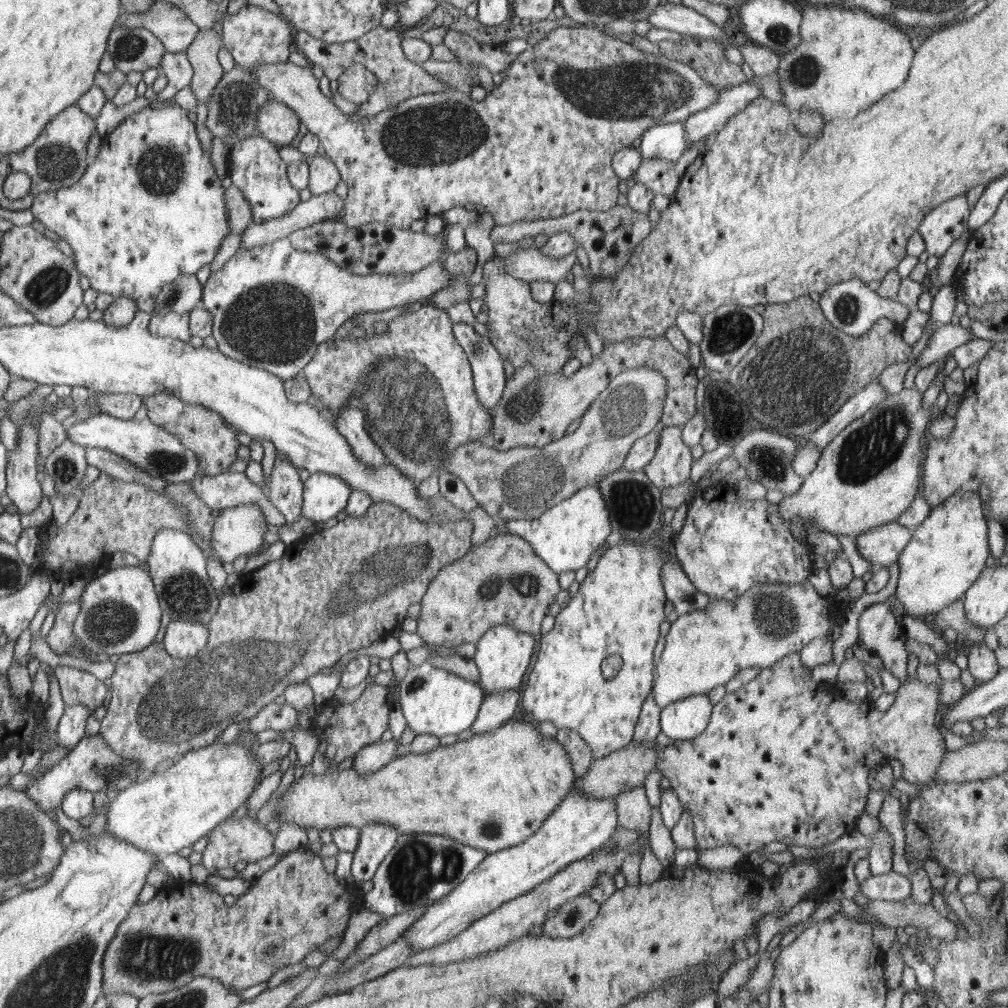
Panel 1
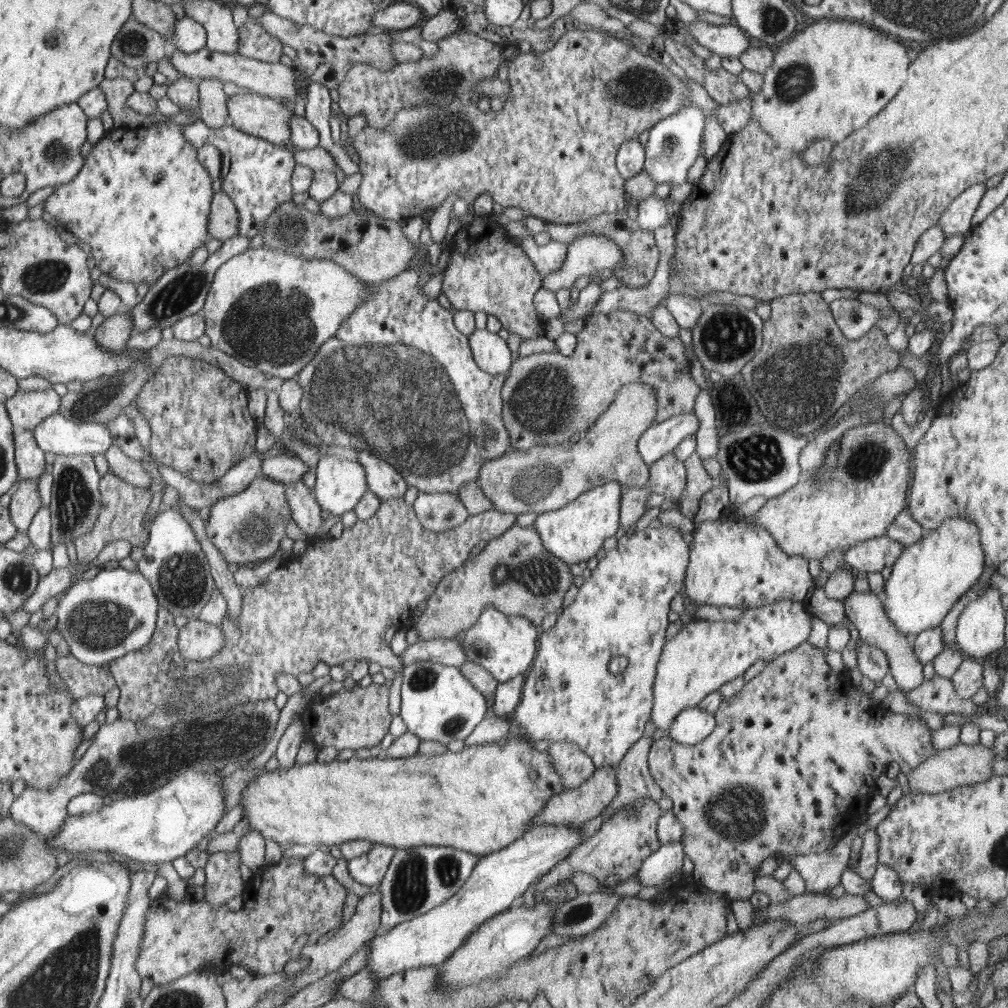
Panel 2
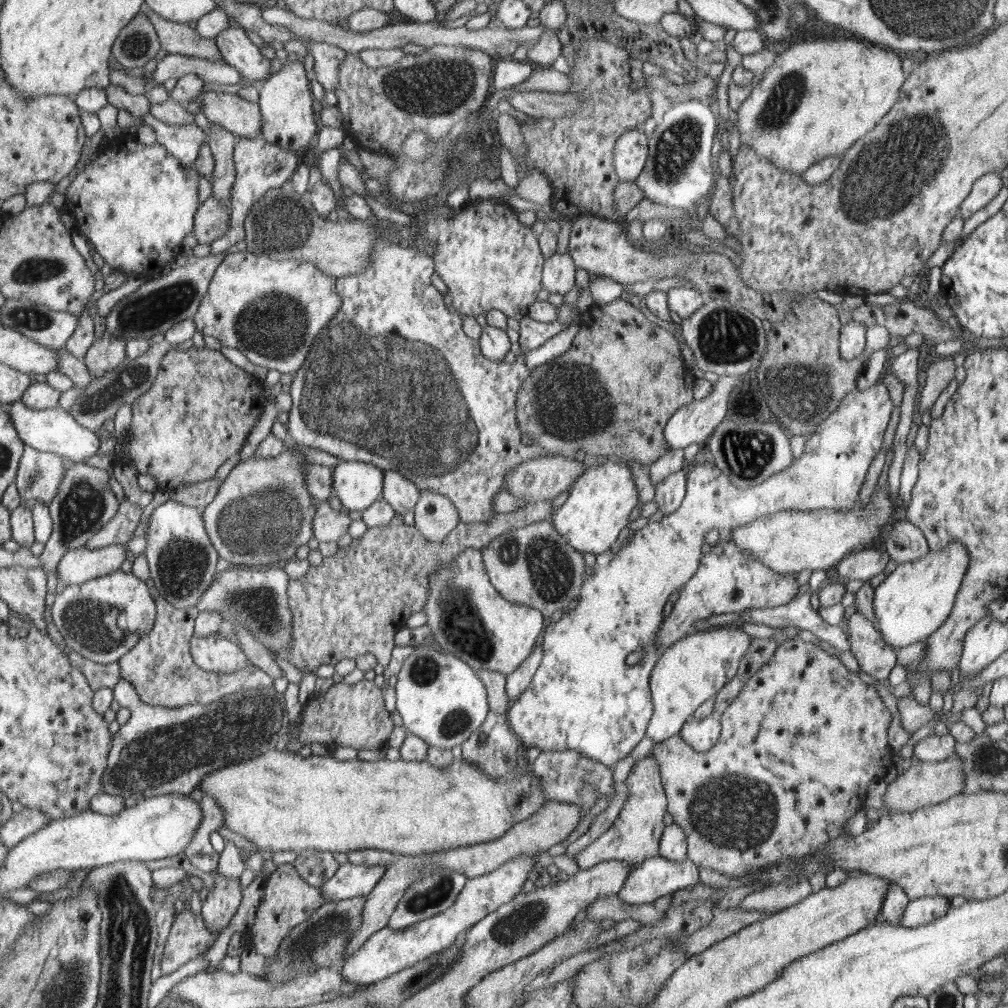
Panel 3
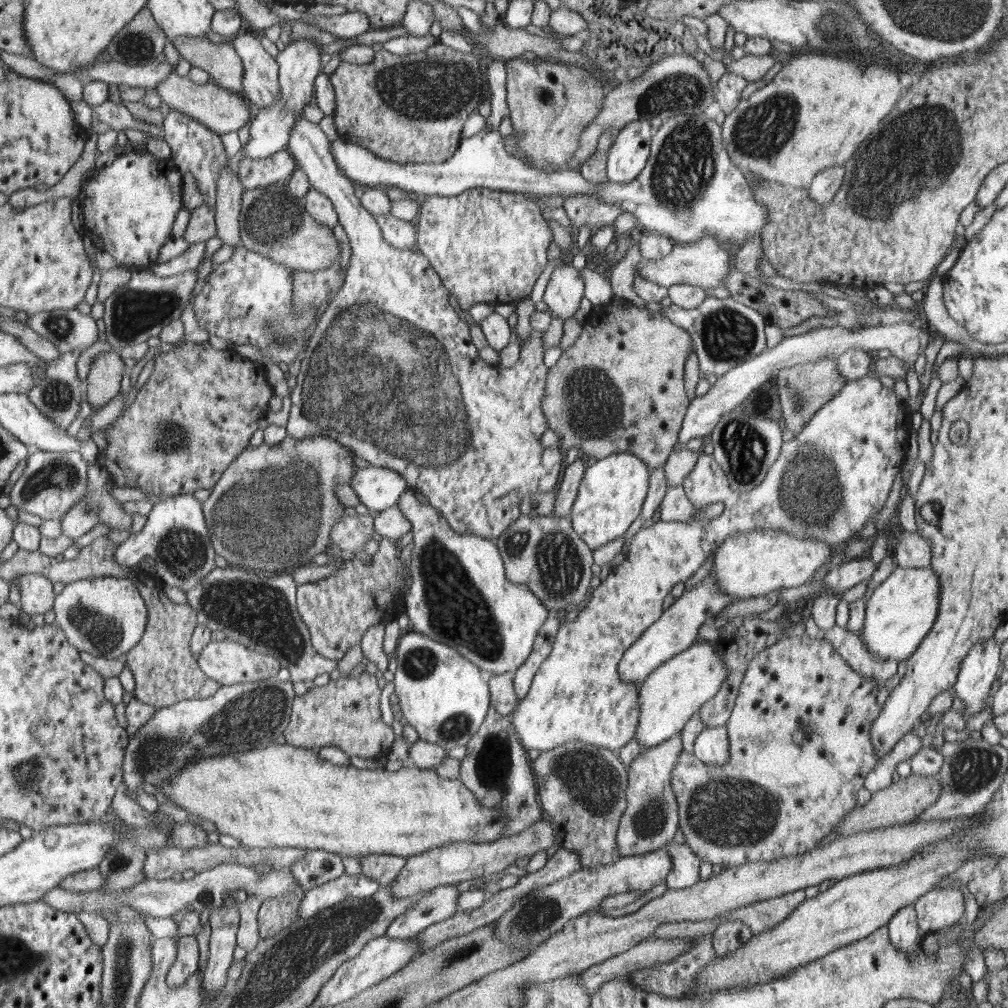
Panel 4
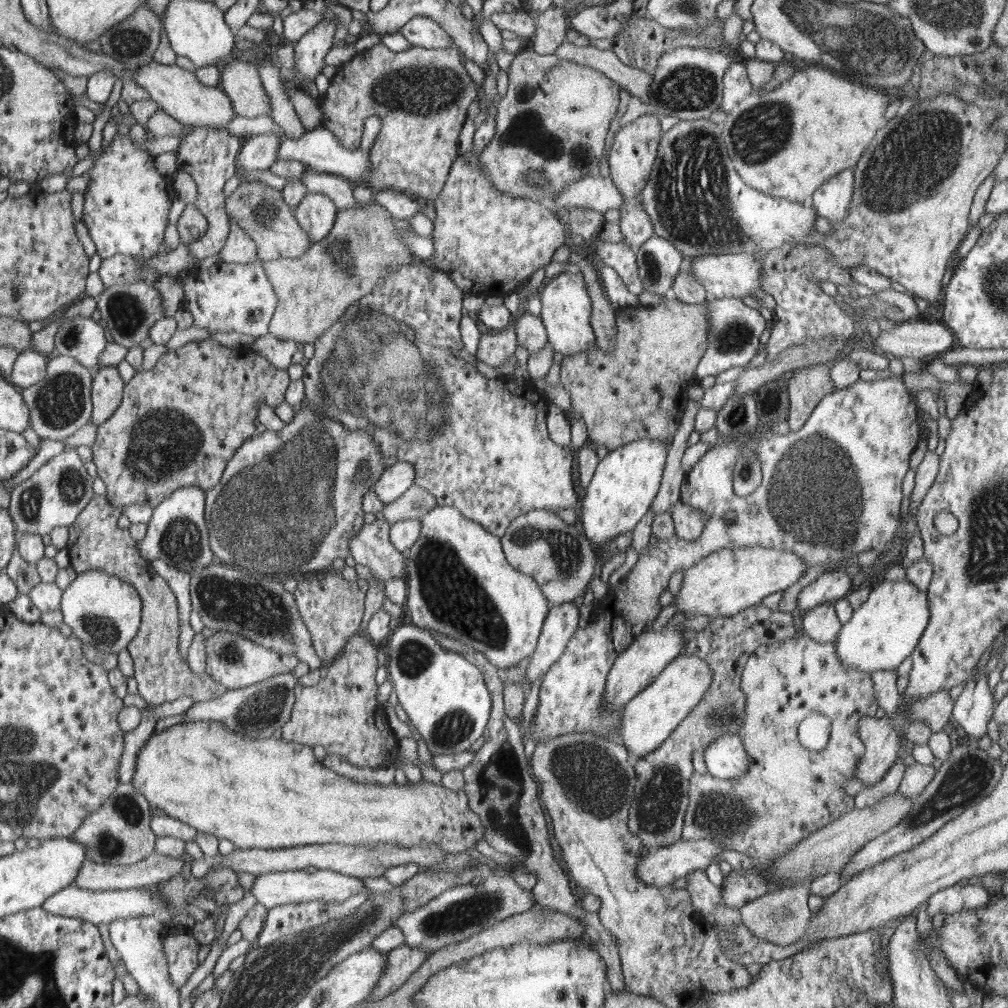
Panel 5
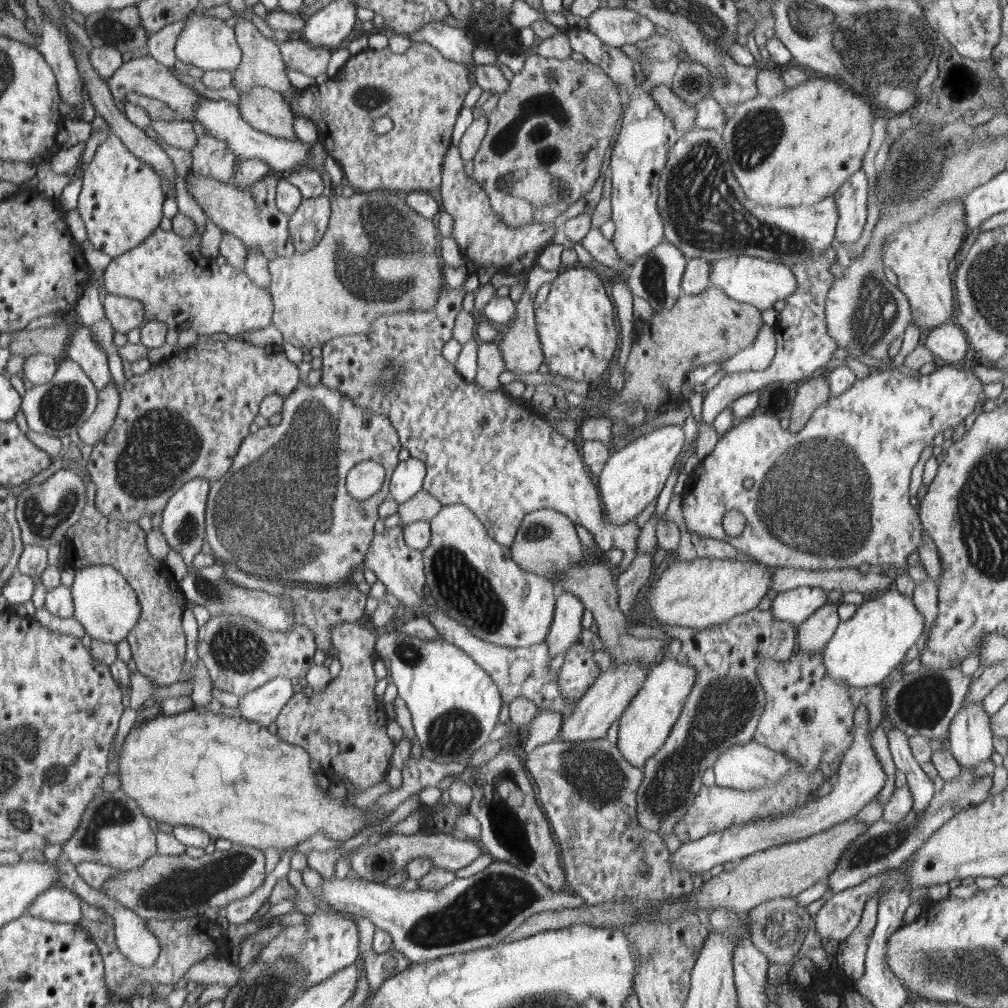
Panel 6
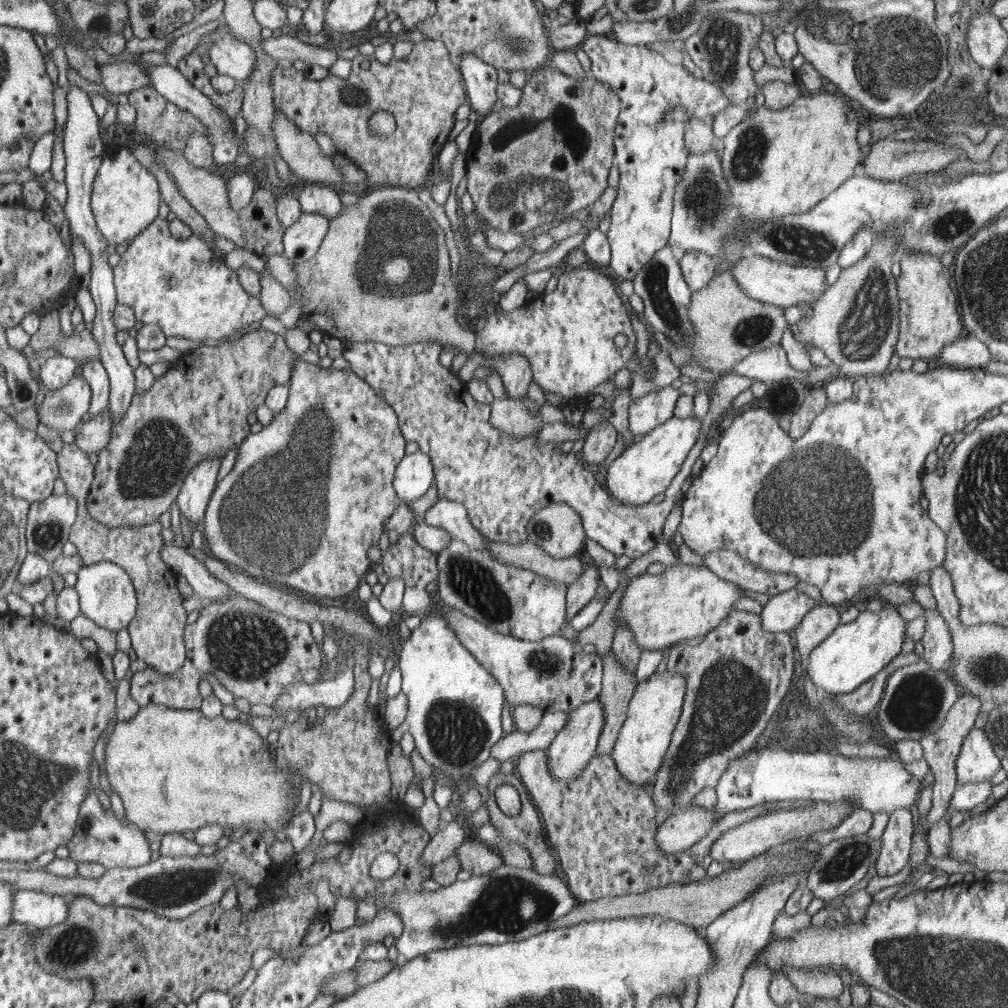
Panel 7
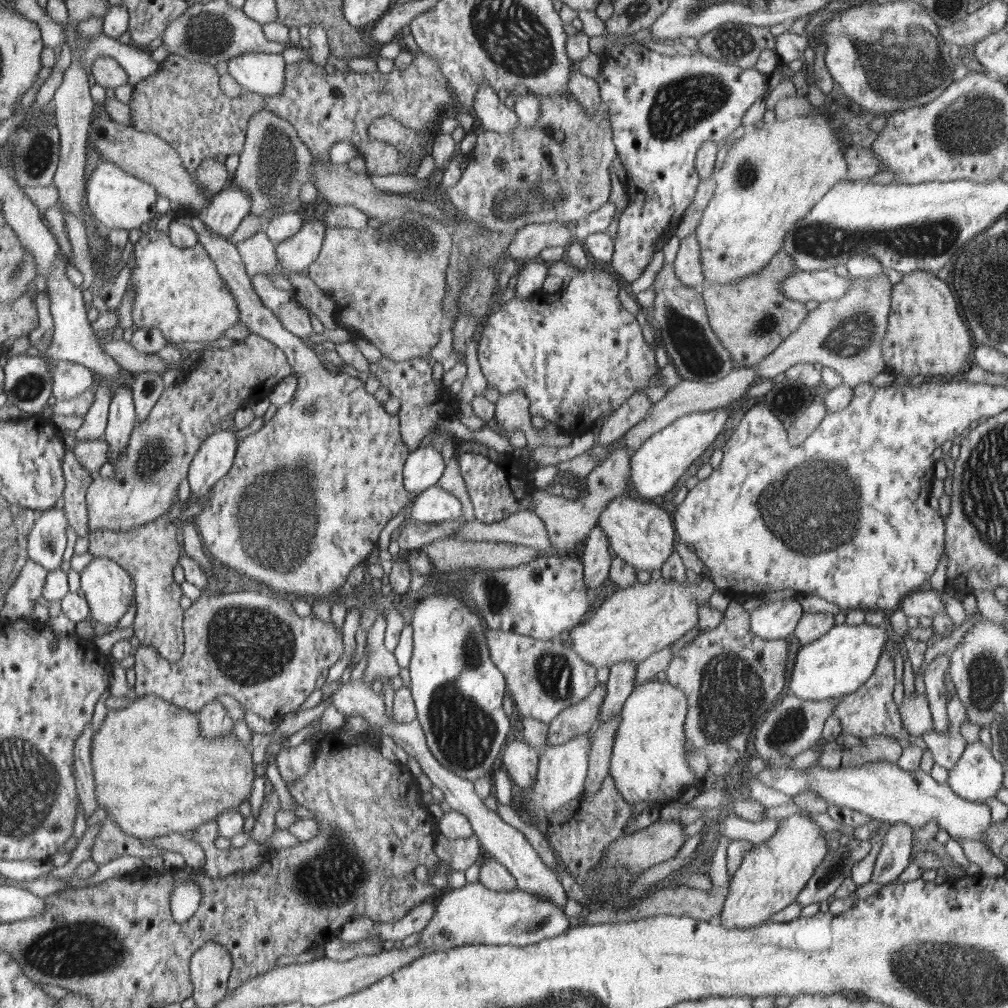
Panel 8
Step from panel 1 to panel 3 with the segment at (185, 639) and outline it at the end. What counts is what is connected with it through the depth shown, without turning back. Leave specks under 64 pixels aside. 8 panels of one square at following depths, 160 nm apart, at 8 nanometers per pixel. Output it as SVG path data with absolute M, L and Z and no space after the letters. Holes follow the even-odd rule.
M216 633L191 638L191 654L208 672L235 672L252 663L240 646Z

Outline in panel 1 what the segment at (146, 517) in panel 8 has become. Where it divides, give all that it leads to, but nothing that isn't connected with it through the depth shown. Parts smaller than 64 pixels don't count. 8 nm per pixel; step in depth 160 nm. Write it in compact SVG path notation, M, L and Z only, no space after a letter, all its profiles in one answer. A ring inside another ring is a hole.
M156 393L151 397L142 398L146 406L147 418L152 420L156 426L164 428L172 435L179 436L183 440L184 447L194 451L199 456L199 474L216 476L230 468L236 462L238 452L238 436L236 430L226 426L226 420L220 417L216 411L204 405L195 405L184 401L172 393Z

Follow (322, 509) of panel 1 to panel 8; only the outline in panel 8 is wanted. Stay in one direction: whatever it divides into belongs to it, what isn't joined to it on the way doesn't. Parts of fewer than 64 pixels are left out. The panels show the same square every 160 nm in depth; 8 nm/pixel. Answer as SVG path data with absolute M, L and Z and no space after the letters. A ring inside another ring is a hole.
M432 446L418 448L410 452L403 467L403 486L410 495L416 496L437 485L444 473L444 458L440 451Z

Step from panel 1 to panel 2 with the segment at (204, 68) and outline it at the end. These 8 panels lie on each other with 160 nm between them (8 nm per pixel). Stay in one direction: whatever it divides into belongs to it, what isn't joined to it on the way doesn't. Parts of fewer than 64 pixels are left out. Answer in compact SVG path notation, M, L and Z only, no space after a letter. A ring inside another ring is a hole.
M202 79L197 81L199 94L200 120L210 128L222 128L229 124L227 101L223 84L218 79Z

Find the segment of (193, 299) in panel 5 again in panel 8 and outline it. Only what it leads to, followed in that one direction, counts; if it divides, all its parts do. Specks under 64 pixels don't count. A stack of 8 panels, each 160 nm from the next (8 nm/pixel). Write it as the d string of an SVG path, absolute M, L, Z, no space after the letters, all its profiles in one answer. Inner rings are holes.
M154 224L143 232L141 239L129 248L135 252L136 268L128 283L135 288L132 318L138 328L158 328L168 344L176 342L210 342L220 336L239 321L239 305L230 287L219 274L216 262L201 244L192 248L176 246L171 237L156 230Z

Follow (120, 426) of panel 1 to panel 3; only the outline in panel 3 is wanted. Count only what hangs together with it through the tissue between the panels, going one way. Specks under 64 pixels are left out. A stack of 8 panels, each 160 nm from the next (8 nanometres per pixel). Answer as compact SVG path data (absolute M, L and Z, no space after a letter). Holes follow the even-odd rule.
M18 400L5 407L12 416L12 423L15 424L19 438L35 450L50 452L58 457L76 459L80 462L85 462L98 453L101 444L98 434L76 423L72 415L60 405L56 408L34 410Z

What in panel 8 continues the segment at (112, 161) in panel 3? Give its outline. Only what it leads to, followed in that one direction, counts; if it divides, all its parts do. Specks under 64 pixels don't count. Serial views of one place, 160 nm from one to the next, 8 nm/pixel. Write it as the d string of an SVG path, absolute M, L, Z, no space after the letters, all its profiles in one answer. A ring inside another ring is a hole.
M108 160L98 162L95 170L87 178L87 208L89 212L98 220L103 229L111 231L113 229L127 230L142 229L152 220L152 204L156 202L158 192L146 184L143 180L138 180L135 175L125 171L123 167Z

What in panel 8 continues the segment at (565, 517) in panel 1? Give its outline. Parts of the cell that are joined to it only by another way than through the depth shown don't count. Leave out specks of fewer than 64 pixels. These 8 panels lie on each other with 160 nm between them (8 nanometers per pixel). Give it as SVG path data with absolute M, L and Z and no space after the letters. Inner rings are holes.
M725 407L696 411L678 418L663 430L654 433L630 458L629 486L644 500L664 500L678 482L678 478L712 446L729 416L730 412Z

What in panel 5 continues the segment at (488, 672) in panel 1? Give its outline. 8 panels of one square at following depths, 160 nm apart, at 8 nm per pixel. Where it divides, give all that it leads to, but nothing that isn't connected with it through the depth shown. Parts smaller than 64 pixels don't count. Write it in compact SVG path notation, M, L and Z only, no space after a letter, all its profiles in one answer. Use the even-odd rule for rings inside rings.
M437 506L420 522L420 536L406 552L405 558L408 579L404 607L410 612L413 624L428 631L440 632L483 652L500 672L514 666L522 668L537 647L550 607L536 580L517 572L507 562L501 537L468 520L455 506Z

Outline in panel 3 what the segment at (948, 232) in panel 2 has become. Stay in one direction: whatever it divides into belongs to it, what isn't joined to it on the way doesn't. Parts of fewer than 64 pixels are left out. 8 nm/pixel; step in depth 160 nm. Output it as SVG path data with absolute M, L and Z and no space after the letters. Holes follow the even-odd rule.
M999 172L986 173L977 178L970 194L959 208L959 215L962 216L962 220L968 219L972 214L984 208L992 199L997 197L1002 187Z

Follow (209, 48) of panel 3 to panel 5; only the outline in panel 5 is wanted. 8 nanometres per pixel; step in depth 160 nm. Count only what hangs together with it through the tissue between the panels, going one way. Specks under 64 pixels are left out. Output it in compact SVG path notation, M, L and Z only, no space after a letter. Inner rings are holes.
M243 56L236 62L224 61L218 65L220 72L220 88L231 97L235 114L246 116L246 118L256 118L256 116L271 116L271 98L262 88L262 80L258 76L259 70L254 66L251 60Z

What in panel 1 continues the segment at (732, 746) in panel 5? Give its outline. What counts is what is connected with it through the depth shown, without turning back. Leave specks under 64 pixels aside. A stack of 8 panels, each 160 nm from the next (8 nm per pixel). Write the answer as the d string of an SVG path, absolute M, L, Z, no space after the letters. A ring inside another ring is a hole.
M694 694L661 710L661 731L676 741L700 736L708 726L714 706L707 694Z

